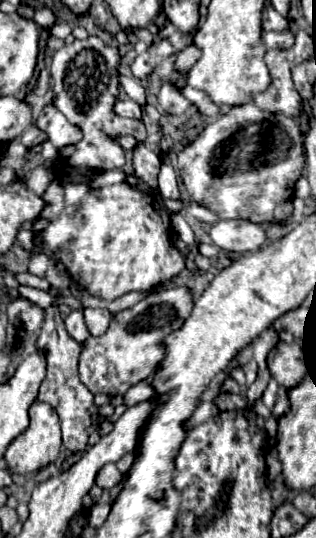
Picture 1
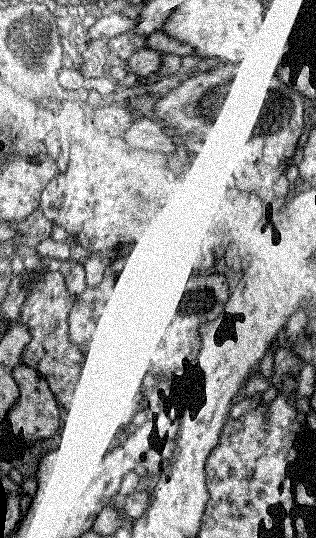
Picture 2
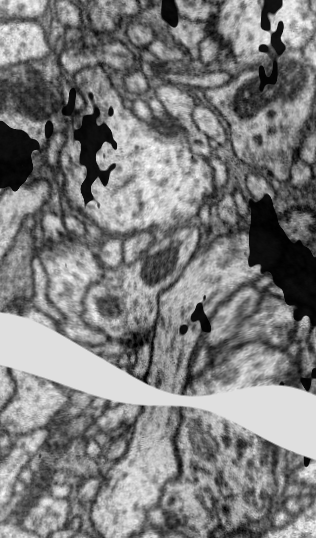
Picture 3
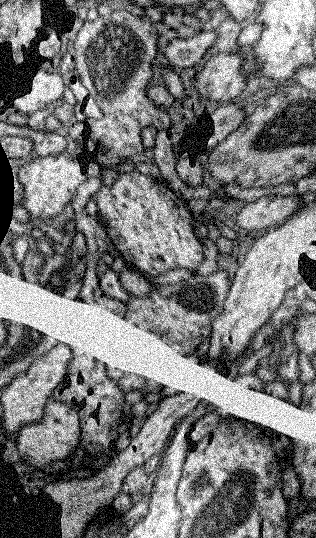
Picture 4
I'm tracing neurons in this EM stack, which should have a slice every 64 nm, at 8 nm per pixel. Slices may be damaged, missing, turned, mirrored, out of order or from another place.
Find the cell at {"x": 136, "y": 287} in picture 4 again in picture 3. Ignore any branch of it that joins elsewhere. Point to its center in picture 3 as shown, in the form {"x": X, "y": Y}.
{"x": 133, "y": 247}

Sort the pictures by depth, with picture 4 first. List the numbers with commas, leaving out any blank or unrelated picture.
4, 1, 2, 3

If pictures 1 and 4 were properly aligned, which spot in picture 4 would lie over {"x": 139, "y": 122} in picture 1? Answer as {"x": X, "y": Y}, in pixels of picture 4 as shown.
{"x": 167, "y": 110}

